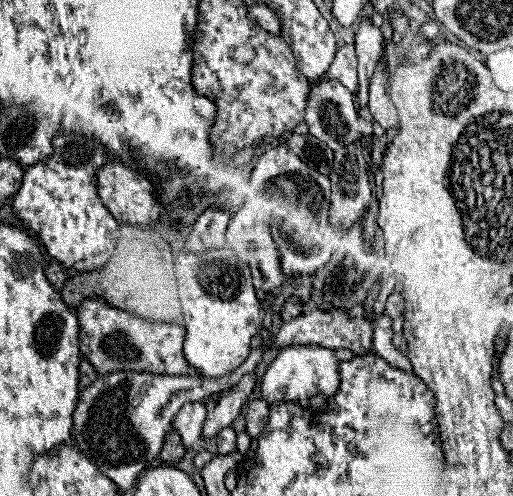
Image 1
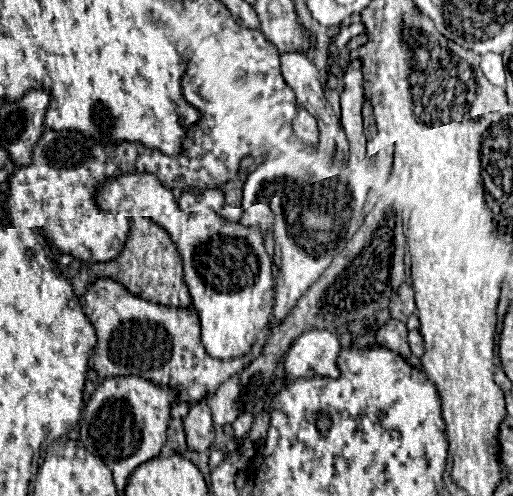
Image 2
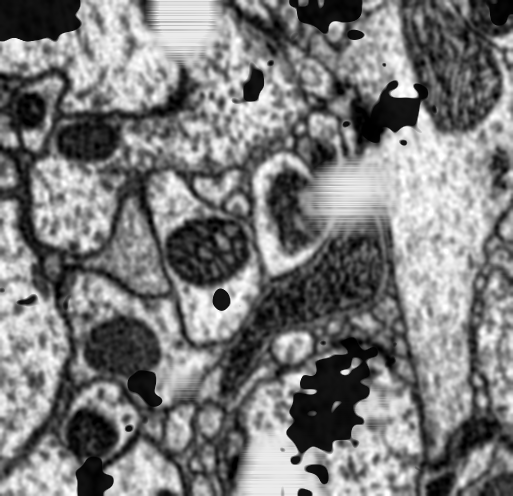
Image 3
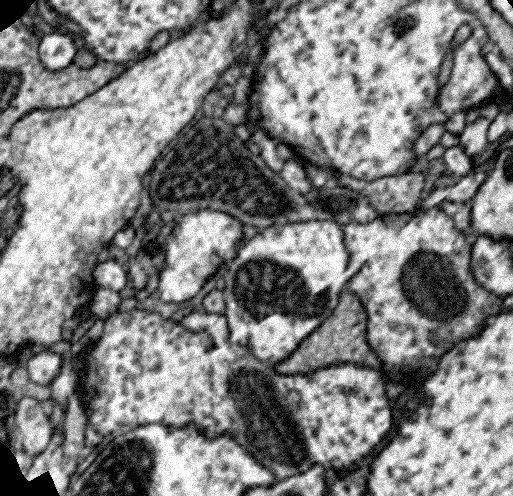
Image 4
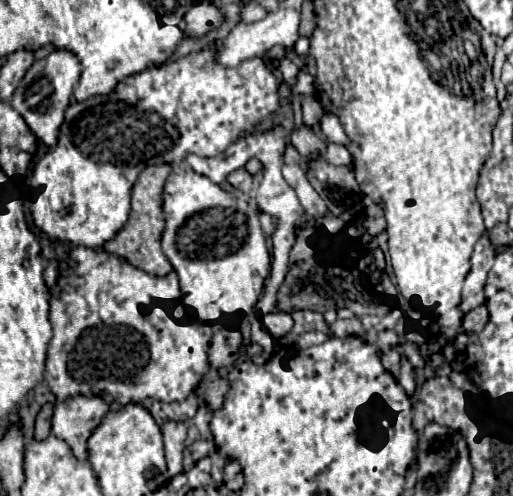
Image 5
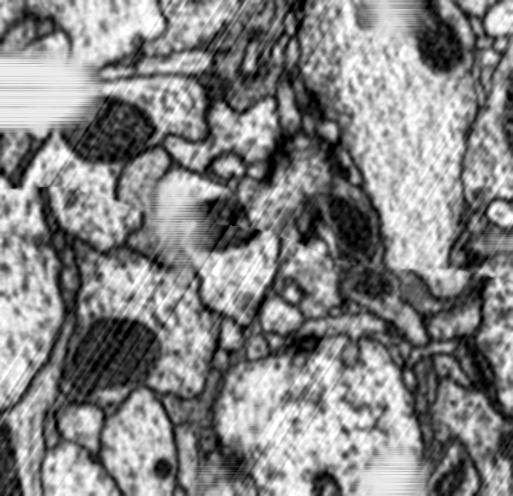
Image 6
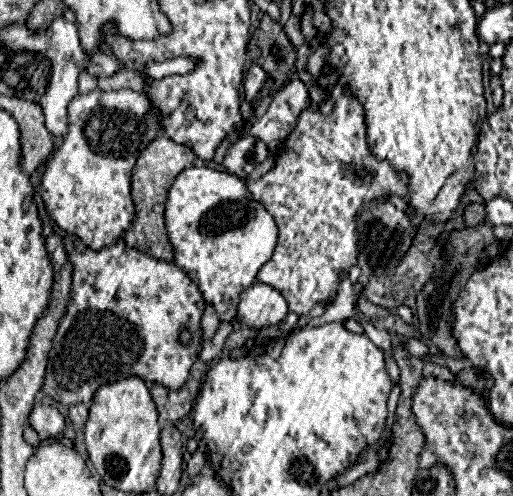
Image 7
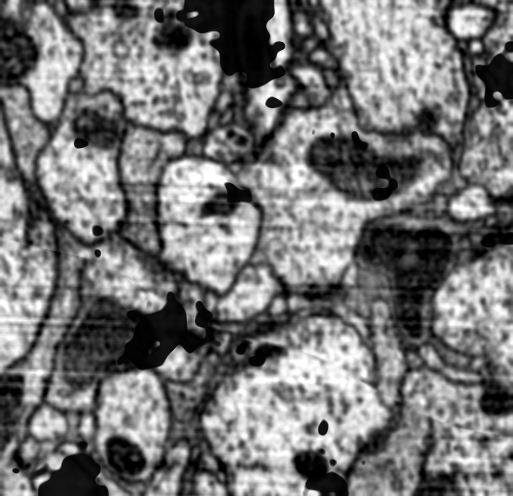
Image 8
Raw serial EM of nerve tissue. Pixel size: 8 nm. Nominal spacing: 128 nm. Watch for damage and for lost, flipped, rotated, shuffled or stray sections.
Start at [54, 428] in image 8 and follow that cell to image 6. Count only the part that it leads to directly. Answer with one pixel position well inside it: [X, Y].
[82, 424]

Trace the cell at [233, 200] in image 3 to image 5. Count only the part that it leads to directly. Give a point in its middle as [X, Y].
[240, 179]

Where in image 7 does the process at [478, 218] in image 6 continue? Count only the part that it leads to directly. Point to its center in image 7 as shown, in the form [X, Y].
[475, 215]

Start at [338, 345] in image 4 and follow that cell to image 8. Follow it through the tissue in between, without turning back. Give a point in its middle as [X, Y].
[144, 153]

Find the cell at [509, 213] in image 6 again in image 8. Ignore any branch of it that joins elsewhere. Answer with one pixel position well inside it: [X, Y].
[474, 204]

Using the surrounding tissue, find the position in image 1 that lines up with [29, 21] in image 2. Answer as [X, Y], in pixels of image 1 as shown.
[30, 11]

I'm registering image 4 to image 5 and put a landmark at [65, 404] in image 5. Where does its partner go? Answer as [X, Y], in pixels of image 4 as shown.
[507, 294]

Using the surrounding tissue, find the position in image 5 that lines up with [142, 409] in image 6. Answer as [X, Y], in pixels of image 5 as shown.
[129, 407]

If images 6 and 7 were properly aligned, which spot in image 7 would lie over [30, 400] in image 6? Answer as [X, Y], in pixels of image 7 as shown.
[17, 398]

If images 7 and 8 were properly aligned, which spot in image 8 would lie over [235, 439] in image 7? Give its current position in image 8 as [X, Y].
[249, 444]

